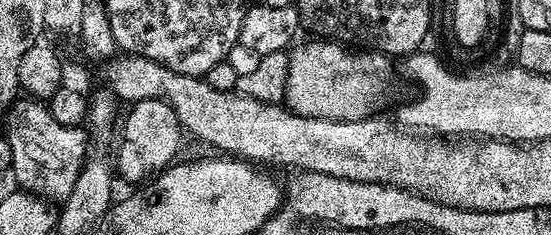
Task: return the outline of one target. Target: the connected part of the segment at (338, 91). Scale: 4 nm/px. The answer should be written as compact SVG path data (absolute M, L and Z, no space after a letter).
M331 40L308 41L312 42L305 46L297 45L288 54L284 93L284 102L288 109L302 116L329 118L339 122L353 122L369 117L392 78L389 55L357 52Z

